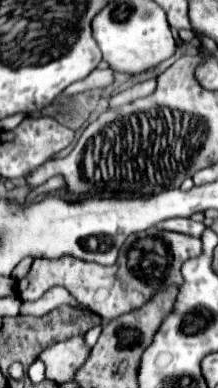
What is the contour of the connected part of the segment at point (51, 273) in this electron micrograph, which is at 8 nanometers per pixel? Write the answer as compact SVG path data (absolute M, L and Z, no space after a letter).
M149 228L145 232L133 234L125 240L119 258L113 266L101 266L95 262L83 262L75 258L59 258L59 260L35 260L27 278L17 284L17 294L21 300L37 300L49 288L63 286L67 288L79 304L85 304L103 320L111 320L133 308L143 306L151 300L153 292L161 288L165 282L175 282L177 286L181 280L181 264L189 258L201 254L201 240L187 234L177 232L163 232L157 228Z

